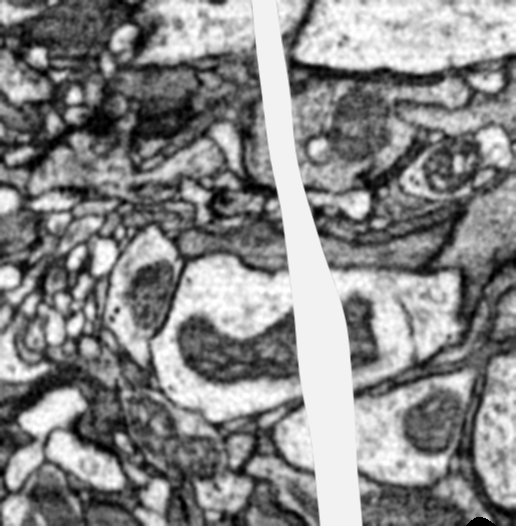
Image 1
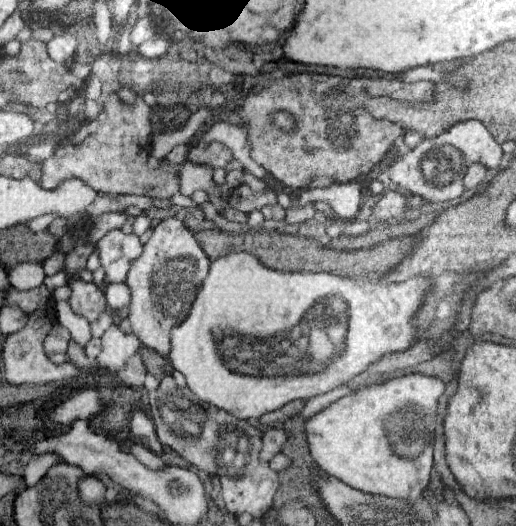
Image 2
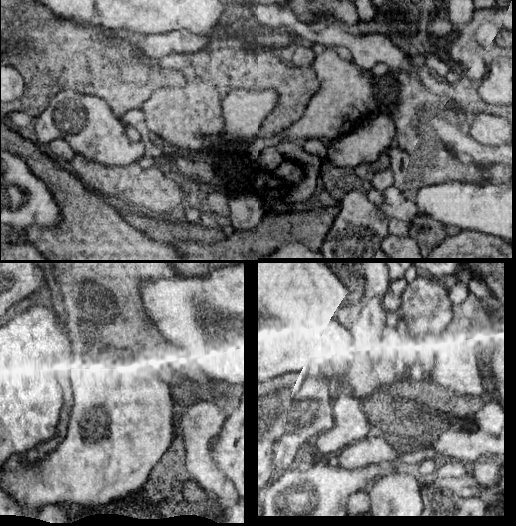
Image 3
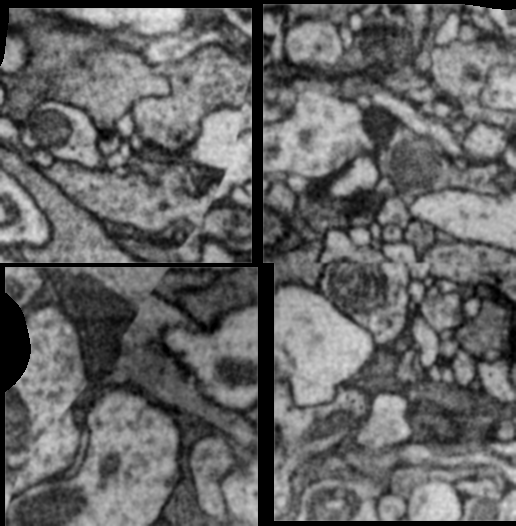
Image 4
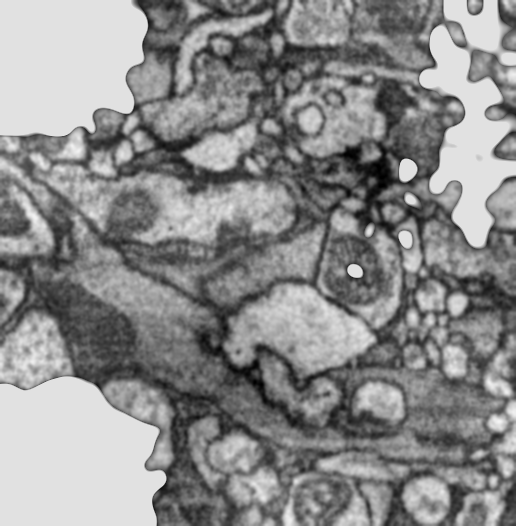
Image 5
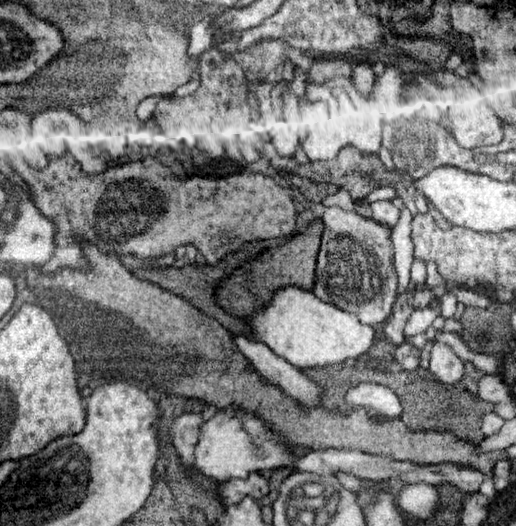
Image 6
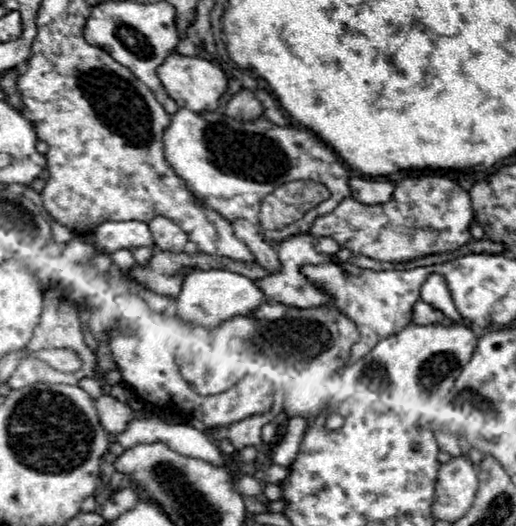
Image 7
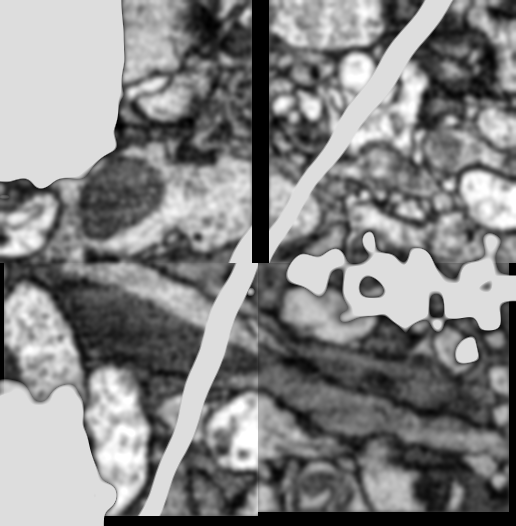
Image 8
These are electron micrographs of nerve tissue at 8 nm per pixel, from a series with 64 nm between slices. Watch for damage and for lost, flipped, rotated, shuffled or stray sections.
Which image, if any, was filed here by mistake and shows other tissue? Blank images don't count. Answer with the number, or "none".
7

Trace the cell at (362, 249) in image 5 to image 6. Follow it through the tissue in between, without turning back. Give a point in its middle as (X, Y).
(355, 272)

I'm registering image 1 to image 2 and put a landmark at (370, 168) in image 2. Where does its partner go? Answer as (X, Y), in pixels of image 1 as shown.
(382, 167)

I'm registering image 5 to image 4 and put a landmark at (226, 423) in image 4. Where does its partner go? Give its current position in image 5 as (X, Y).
(229, 404)

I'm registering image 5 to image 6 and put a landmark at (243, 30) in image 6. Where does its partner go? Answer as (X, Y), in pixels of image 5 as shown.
(236, 32)

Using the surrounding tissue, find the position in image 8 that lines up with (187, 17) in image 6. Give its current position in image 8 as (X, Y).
(165, 13)

